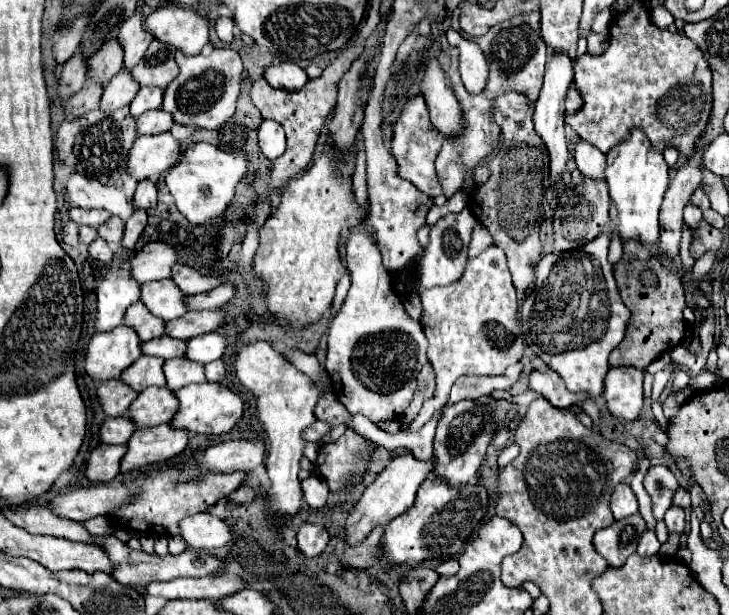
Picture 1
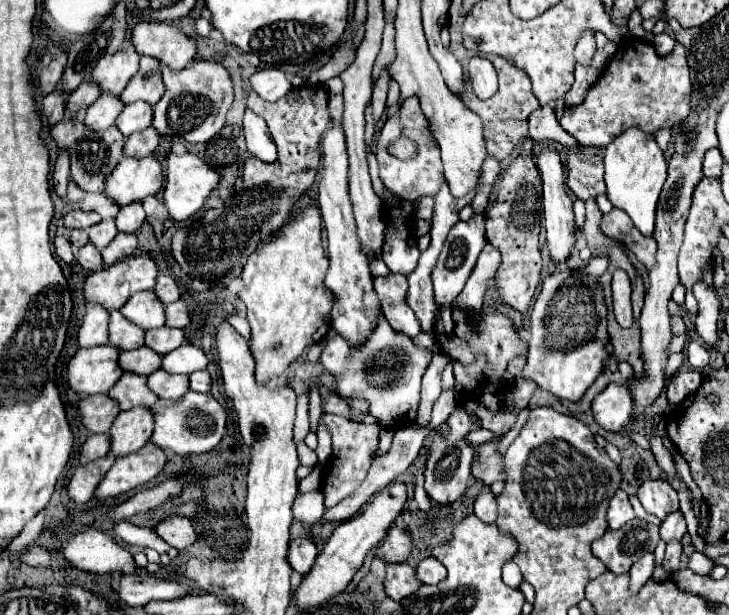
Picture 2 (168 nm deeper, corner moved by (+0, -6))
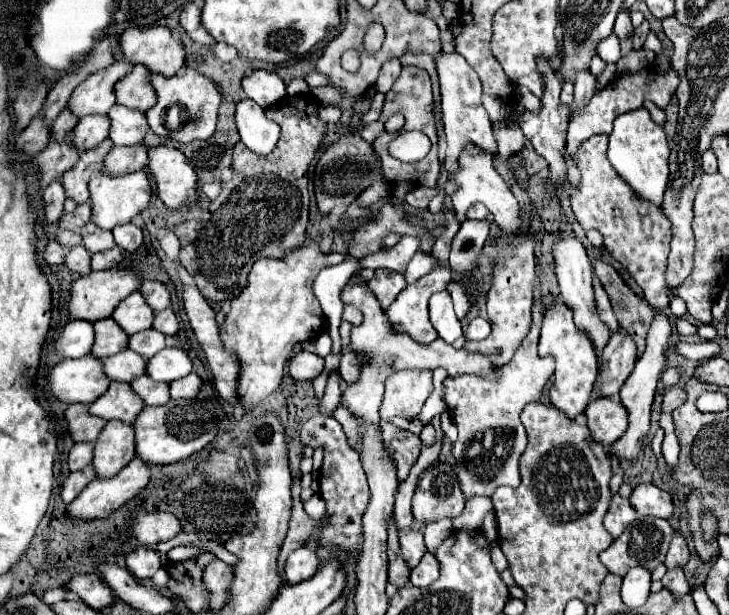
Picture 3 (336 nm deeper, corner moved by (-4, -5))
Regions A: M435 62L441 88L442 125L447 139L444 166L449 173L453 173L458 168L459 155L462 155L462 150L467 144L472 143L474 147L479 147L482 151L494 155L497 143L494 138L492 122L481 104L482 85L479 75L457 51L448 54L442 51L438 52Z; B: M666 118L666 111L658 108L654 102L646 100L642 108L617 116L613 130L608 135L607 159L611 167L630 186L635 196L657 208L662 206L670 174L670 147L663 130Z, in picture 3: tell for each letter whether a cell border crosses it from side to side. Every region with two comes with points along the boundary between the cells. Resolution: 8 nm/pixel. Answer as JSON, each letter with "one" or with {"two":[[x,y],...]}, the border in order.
{"A":"one","B":{"two":[[643,107],[650,117],[662,127]]}}

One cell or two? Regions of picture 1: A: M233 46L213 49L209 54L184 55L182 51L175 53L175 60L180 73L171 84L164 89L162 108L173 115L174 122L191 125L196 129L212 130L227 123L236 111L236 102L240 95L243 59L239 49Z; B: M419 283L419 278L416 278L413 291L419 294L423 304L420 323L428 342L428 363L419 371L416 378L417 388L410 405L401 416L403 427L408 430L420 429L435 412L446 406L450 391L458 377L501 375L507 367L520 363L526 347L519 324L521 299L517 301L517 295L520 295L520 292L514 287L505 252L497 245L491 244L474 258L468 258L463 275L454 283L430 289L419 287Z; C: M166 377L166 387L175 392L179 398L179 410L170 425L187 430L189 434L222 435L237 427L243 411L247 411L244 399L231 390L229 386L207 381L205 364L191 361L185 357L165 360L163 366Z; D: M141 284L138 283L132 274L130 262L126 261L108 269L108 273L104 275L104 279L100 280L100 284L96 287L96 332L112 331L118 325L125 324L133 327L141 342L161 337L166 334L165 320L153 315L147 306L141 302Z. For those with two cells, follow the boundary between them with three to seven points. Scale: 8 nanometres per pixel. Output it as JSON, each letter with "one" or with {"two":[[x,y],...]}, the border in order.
{"A":"one","B":{"two":[[428,361],[435,375],[434,391],[422,404],[420,411],[407,427]]},"C":{"two":[[206,382],[191,382],[175,392]]},"D":{"two":[[140,300],[133,302],[126,309],[123,317],[124,323]]}}

